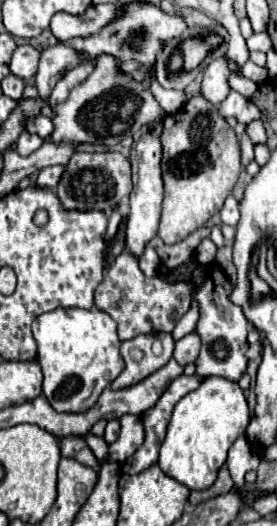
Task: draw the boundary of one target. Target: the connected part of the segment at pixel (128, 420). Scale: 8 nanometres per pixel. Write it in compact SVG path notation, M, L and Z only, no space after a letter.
M124 414L120 418L122 430L116 442L110 444L110 460L122 464L128 456L132 456L132 452L136 452L136 448L140 448L140 444L144 444L144 424L140 420L140 416L136 414Z

